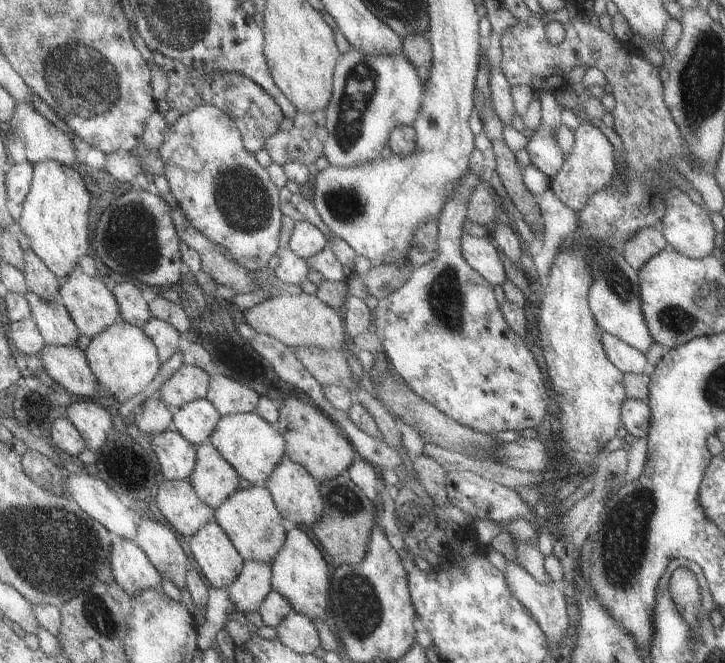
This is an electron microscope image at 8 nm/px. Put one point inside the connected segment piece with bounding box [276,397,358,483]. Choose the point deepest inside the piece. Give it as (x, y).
(311, 439)

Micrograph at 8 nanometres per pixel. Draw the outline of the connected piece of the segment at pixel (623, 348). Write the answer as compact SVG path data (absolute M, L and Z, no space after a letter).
M601 331L601 343L608 360L624 374L649 372L646 355L618 337Z

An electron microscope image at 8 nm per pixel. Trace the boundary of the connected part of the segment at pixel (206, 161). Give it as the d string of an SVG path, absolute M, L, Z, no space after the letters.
M200 105L192 110L181 114L179 118L171 125L166 125L163 130L163 141L157 148L160 158L163 162L163 175L167 178L170 187L170 192L174 194L179 207L183 210L185 217L188 219L190 225L194 229L199 230L208 240L216 243L218 246L224 246L229 256L235 259L241 267L244 267L250 273L259 271L267 266L268 260L278 252L280 246L278 245L279 234L281 229L282 209L279 201L279 188L272 182L268 171L256 161L255 155L248 152L243 145L241 132L238 130L234 121L223 110L220 110L214 105Z

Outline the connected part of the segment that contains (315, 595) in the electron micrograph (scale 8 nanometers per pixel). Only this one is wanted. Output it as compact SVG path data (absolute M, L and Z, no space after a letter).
M297 527L287 532L280 552L269 565L271 587L289 602L293 610L310 617L314 622L318 620L325 622L331 576L322 552L312 541L311 535Z

